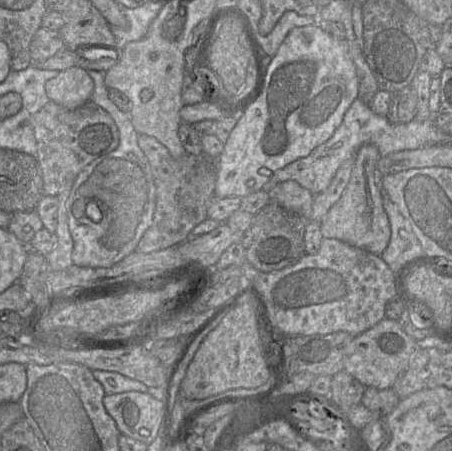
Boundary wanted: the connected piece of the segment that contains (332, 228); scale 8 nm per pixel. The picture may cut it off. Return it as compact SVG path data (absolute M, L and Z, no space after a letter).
M364 144L357 151L356 162L343 194L330 208L325 219L320 224L321 234L324 238L340 240L377 256L381 256L386 249L391 236L389 219L383 207L383 188L381 187L381 178L384 175L380 175L376 168L380 157L379 149L374 144Z

